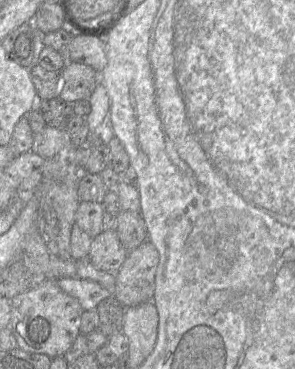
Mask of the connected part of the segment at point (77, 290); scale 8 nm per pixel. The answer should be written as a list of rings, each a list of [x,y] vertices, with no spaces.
[[[66,277],[58,279],[57,283],[64,292],[79,301],[84,311],[96,310],[100,301],[112,295],[111,292],[92,280]]]

